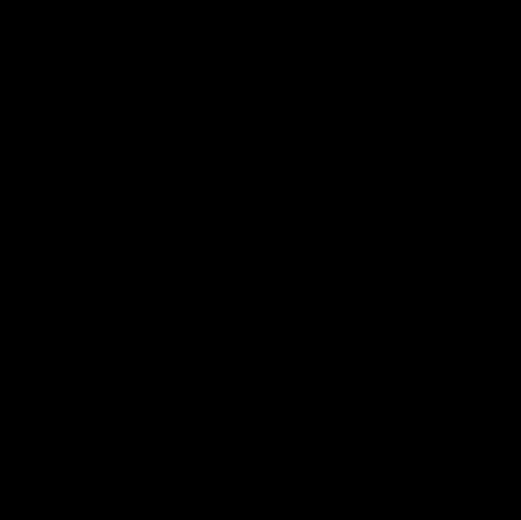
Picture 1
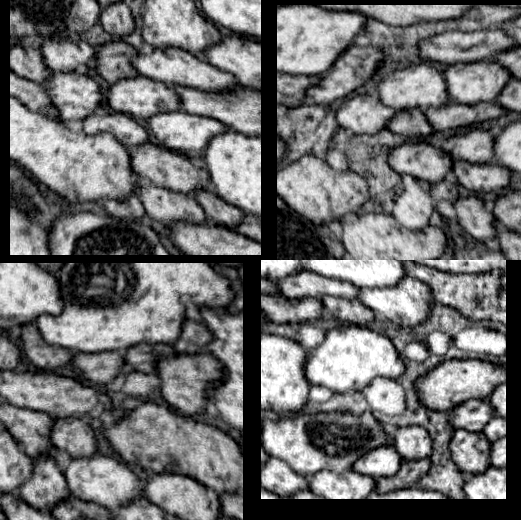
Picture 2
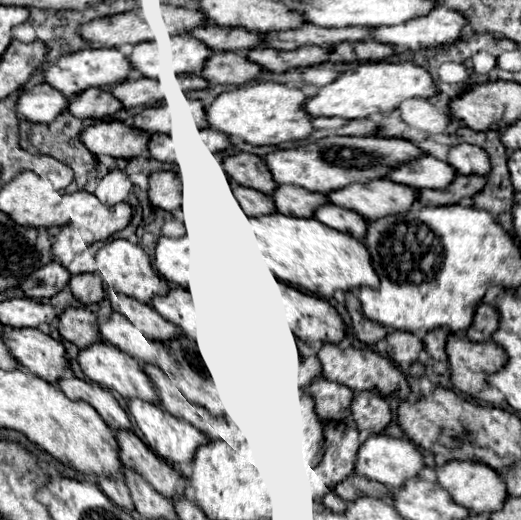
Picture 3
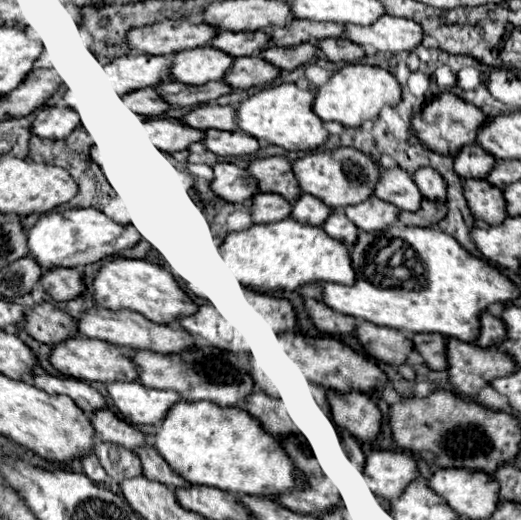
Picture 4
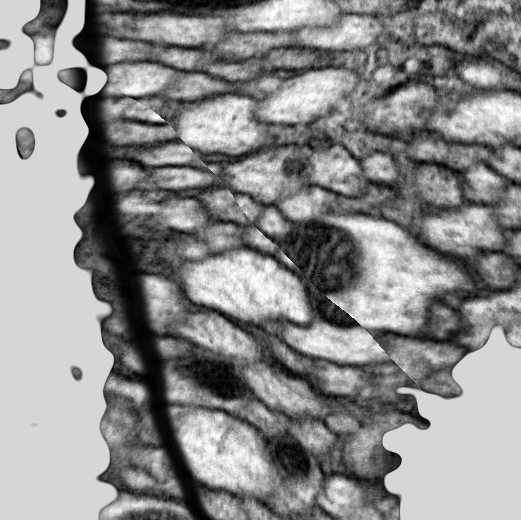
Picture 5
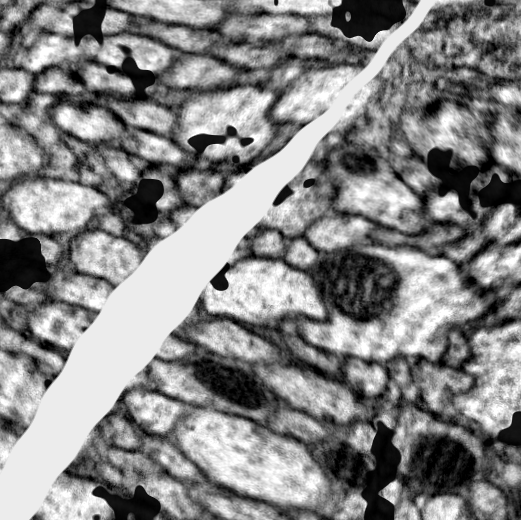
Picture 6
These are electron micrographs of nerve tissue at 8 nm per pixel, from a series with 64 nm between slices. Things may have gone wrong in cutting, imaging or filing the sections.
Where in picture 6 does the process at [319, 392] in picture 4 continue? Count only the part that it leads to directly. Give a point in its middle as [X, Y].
[296, 423]

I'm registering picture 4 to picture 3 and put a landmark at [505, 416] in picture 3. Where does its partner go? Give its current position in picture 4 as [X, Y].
[510, 421]

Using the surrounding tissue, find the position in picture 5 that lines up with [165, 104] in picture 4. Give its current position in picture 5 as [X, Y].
[124, 147]

